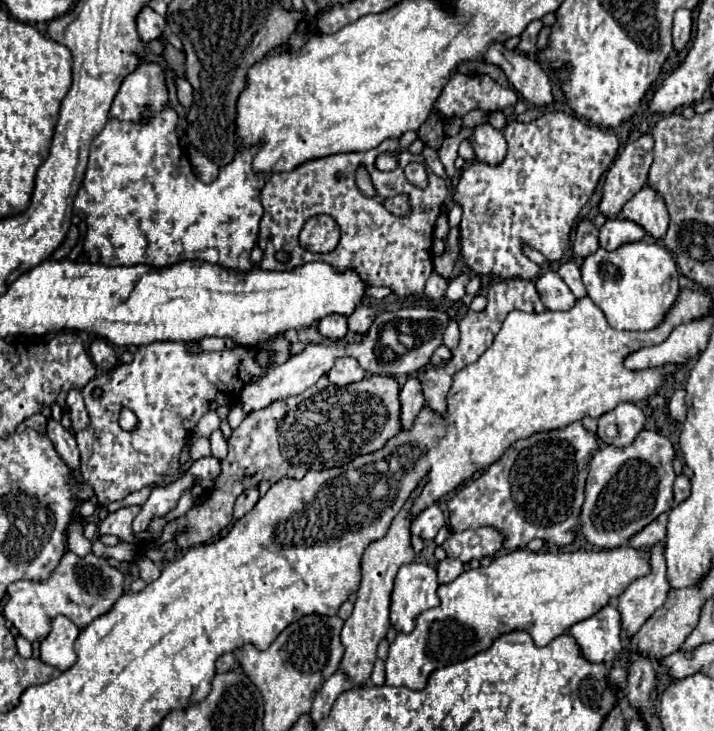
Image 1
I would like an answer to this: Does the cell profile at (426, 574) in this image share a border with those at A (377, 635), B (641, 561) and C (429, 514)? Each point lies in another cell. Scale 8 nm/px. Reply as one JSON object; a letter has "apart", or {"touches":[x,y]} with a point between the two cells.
{"A":{"touches":[393,587]},"B":{"touches":[424,610]},"C":"apart"}

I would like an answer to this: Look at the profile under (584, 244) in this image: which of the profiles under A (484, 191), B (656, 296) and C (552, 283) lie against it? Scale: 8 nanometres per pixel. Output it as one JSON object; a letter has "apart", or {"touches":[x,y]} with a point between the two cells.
{"A":{"touches":[571,240]},"B":{"touches":[591,252]},"C":"apart"}

